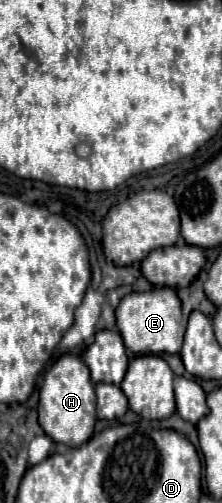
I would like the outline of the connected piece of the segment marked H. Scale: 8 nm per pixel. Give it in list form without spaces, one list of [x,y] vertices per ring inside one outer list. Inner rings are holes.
[[[67,353],[47,371],[39,391],[39,423],[57,443],[79,447],[89,441],[95,427],[95,385],[81,357]]]

